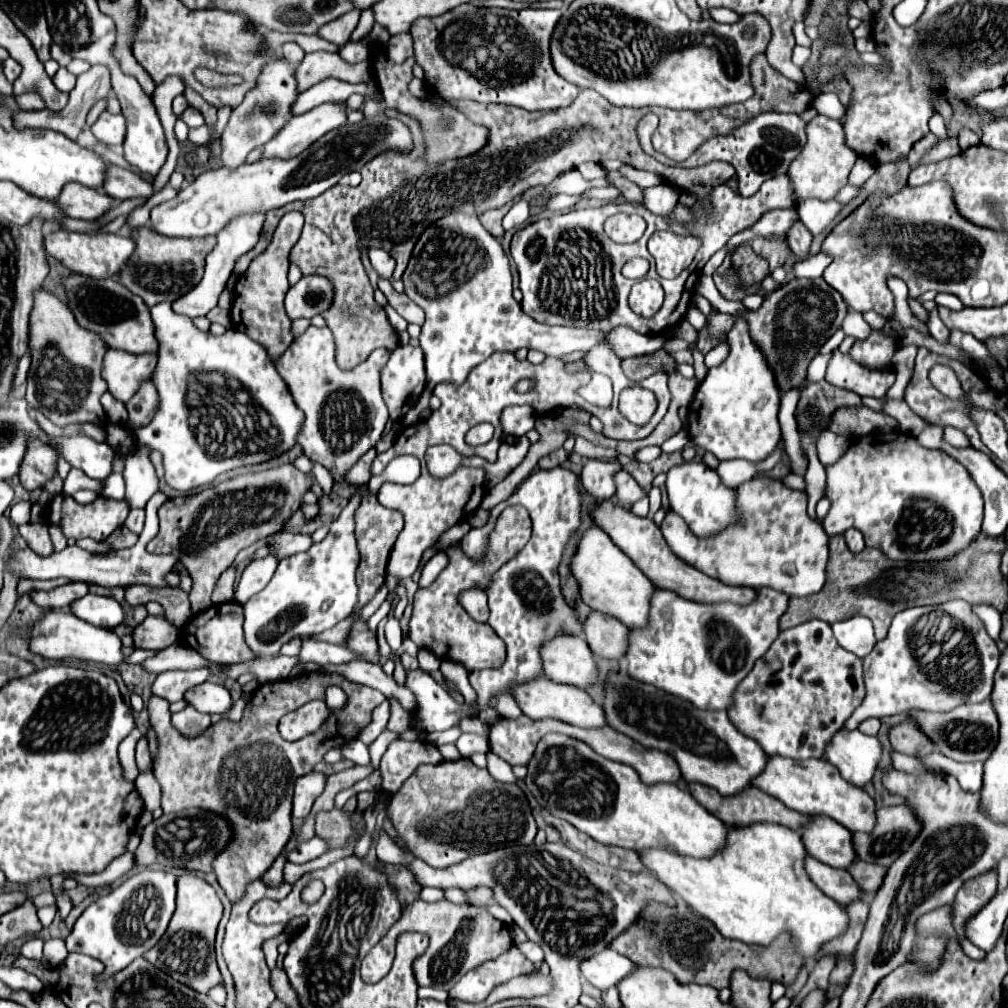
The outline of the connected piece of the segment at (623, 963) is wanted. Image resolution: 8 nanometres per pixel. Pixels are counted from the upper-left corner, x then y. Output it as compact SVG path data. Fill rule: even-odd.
M609 947L603 949L603 951L599 951L599 953L595 953L589 959L583 959L581 965L579 965L581 975L589 983L593 983L597 989L615 987L617 981L623 979L623 977L627 977L627 973L631 973L633 967L635 965L627 957L615 953Z

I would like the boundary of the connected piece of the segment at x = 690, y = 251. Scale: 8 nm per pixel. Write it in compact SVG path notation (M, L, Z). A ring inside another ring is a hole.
M655 231L647 243L649 253L657 263L659 277L673 279L683 269L691 265L701 247L701 237L697 235L679 235L673 231Z

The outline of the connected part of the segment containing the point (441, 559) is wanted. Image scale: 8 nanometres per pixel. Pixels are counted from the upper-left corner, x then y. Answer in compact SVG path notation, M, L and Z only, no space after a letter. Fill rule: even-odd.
M444 552L435 554L423 567L420 580L420 588L426 588L438 577L438 574L448 565L448 557Z

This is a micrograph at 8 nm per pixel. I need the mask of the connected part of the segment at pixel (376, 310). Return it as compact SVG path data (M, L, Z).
M583 89L569 107L553 111L525 111L511 105L443 101L437 97L423 97L423 101L433 105L451 105L467 115L469 121L487 127L487 145L469 157L431 165L425 161L421 123L397 109L385 109L389 117L401 119L405 125L409 125L415 141L413 153L379 155L363 167L363 181L357 187L335 185L315 199L283 205L277 209L277 213L271 211L265 217L261 239L271 239L283 213L301 211L305 215L304 227L290 252L289 261L301 269L303 277L327 275L333 285L333 303L325 313L321 313L321 317L327 321L327 327L335 337L335 359L341 369L353 369L377 347L393 351L399 345L397 331L391 327L383 307L373 299L371 283L365 283L367 279L361 263L361 247L383 247L389 251L389 255L397 261L393 273L393 279L397 281L401 279L421 233L443 215L463 209L479 217L489 209L503 207L517 195L523 195L529 187L551 183L557 175L577 169L585 161L601 163L605 159L619 159L635 169L655 171L665 179L665 183L677 185L679 189L685 189L697 197L705 197L713 187L731 179L735 173L731 164L719 161L693 169L677 169L659 163L639 149L635 137L635 125L649 109L615 107L591 89Z

